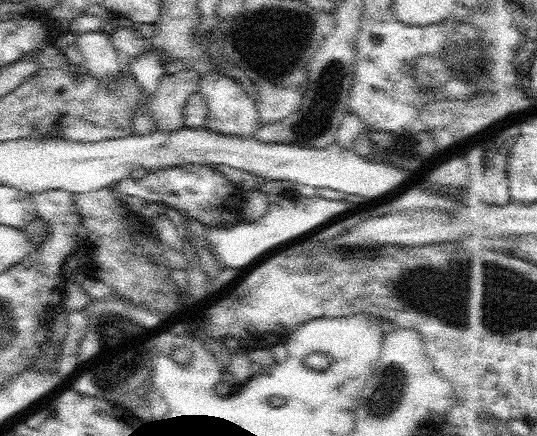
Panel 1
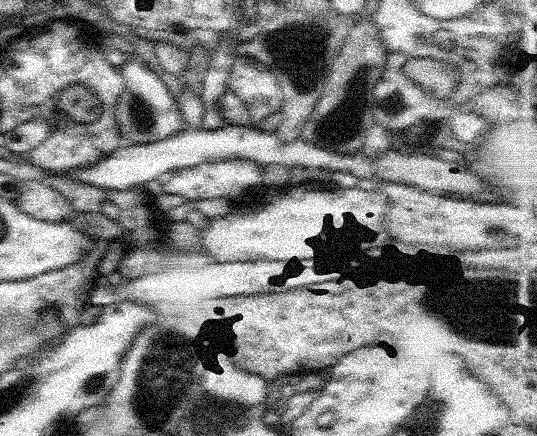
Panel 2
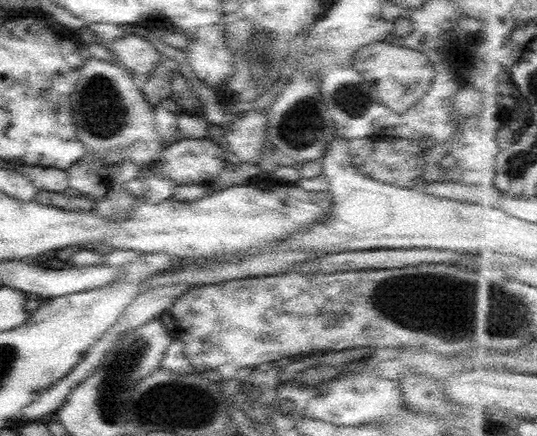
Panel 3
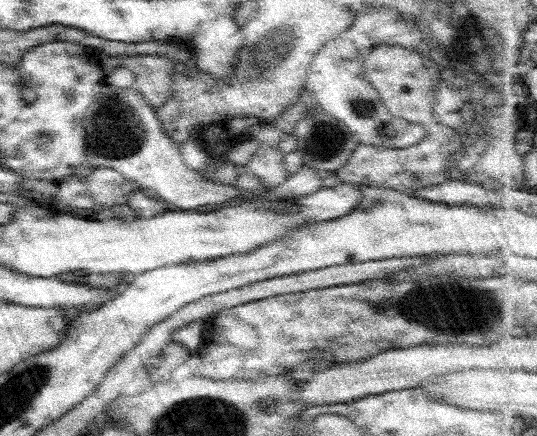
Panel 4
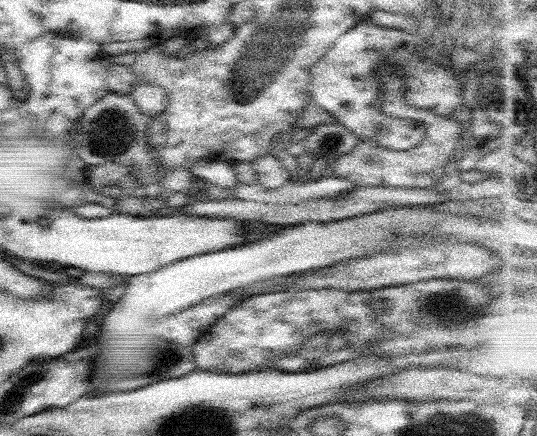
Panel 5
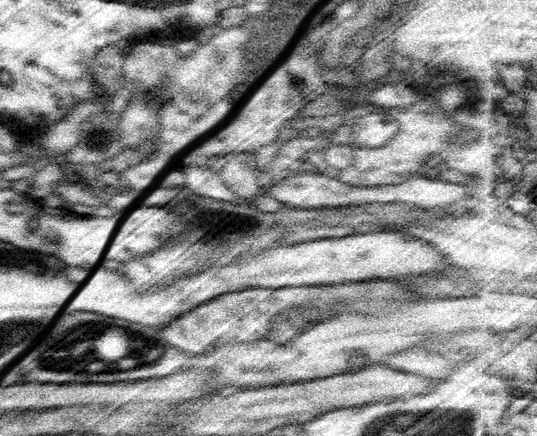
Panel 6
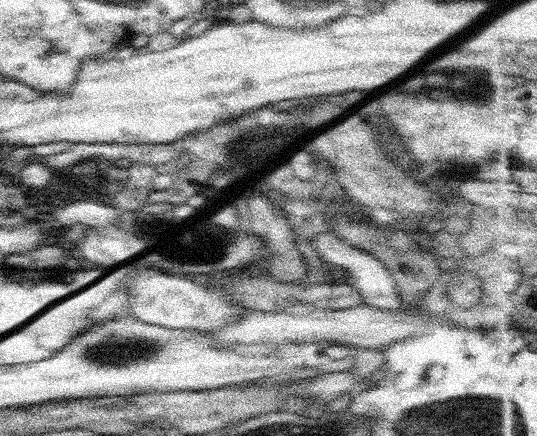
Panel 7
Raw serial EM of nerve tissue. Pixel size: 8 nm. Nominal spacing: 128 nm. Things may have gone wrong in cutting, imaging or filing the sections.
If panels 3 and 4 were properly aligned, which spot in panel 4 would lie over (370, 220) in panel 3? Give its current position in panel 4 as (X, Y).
(393, 227)

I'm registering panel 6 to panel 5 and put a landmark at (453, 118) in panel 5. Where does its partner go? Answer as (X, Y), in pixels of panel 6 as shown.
(431, 118)

